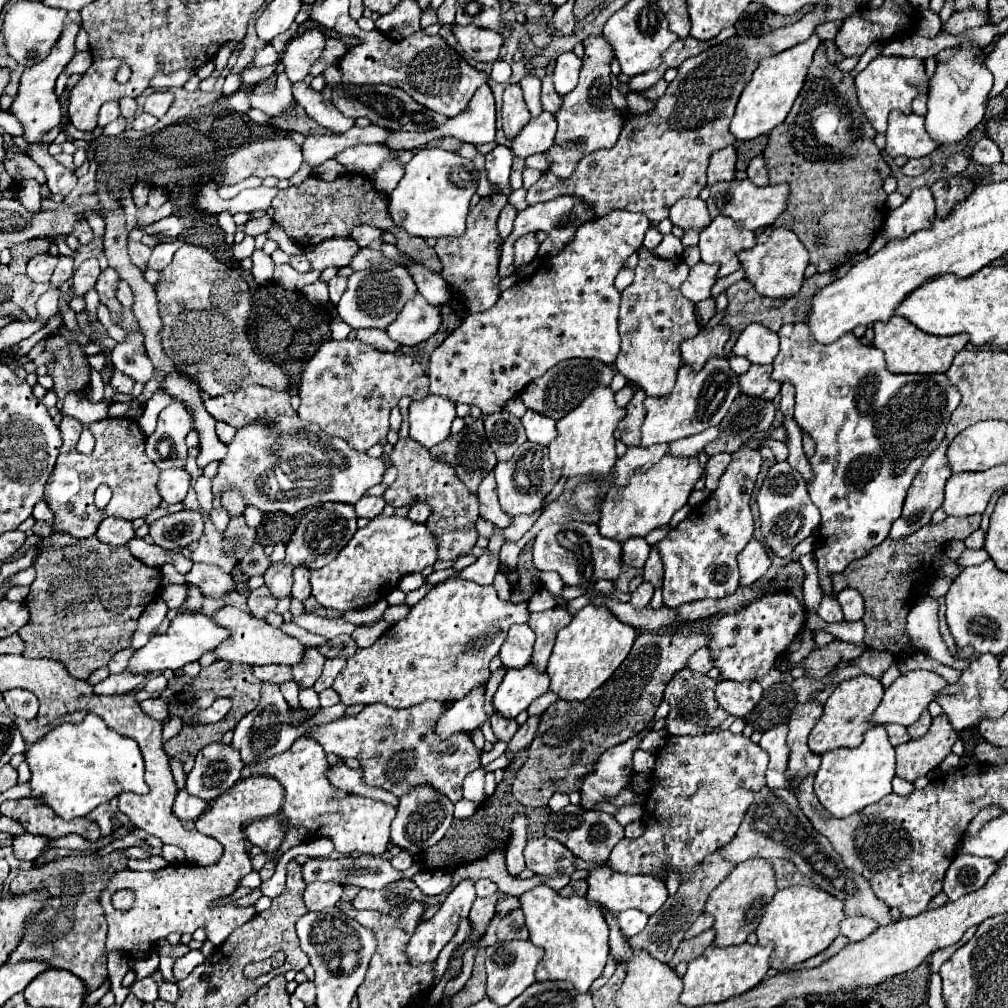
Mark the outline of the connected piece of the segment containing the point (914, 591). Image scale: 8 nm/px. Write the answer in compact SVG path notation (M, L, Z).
M970 515L970 517L948 517L942 523L930 523L922 527L920 531L906 535L902 539L886 539L882 545L874 547L870 555L864 559L858 559L846 567L844 573L832 575L834 581L834 593L840 593L846 587L858 589L866 603L866 613L862 618L866 625L864 643L874 651L888 651L898 661L904 661L906 657L914 655L916 649L910 643L910 637L906 635L906 617L914 605L914 601L920 597L920 589L928 587L936 573L930 569L934 559L944 551L944 545L958 539L964 541L972 531L980 527L982 517Z

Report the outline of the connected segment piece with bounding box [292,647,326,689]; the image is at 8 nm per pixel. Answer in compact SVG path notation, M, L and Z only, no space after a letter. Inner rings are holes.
M308 647L306 653L308 653L308 655L304 657L304 663L292 667L292 671L294 671L294 681L296 681L298 687L302 687L302 689L312 687L312 685L316 683L316 679L322 675L322 665L324 665L324 661L326 661L314 647Z

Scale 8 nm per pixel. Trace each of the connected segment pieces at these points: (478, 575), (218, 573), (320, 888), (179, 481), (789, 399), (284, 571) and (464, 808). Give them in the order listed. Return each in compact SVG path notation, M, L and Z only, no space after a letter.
M502 529L494 531L494 537L490 539L490 545L486 549L486 553L470 567L466 567L464 571L458 573L458 577L470 579L478 585L490 585L494 581L494 575L498 573L498 565L500 565L500 547L502 547L504 539L502 539Z
M194 563L190 573L184 575L186 585L198 587L204 597L212 599L222 599L224 595L236 591L236 583L232 575L224 573L216 565L206 565L206 563Z
M312 883L304 891L304 903L310 911L334 907L342 897L342 887L336 883Z
M166 469L160 473L158 491L166 503L180 503L190 489L190 475L184 469Z
M782 383L780 389L780 411L784 415L794 415L794 387L792 383Z
M272 563L264 575L266 587L272 591L274 597L288 597L290 589L292 589L292 571L294 567L290 567L288 563Z
M460 799L458 803L456 803L456 807L454 807L454 817L456 819L468 819L468 817L472 817L476 813L476 803L472 803L472 801L468 801L468 799Z

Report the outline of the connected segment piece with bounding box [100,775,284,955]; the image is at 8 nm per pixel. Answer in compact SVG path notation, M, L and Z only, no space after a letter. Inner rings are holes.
M252 775L248 779L240 779L234 787L230 787L218 799L214 799L208 811L202 813L196 821L196 829L200 833L218 833L218 841L224 847L224 853L220 855L218 863L210 867L198 867L192 863L172 863L160 871L124 869L116 873L100 897L110 927L106 949L136 955L152 949L156 941L168 937L168 933L172 931L194 933L200 927L206 929L208 941L220 947L234 929L248 923L256 915L256 909L252 905L238 907L236 901L230 901L230 905L212 907L212 901L224 895L232 895L238 889L240 879L252 871L252 863L246 853L244 827L252 821L276 815L282 809L282 803L284 803L284 787L272 777ZM120 889L134 891L134 903L126 911L118 911L112 905L112 895Z

